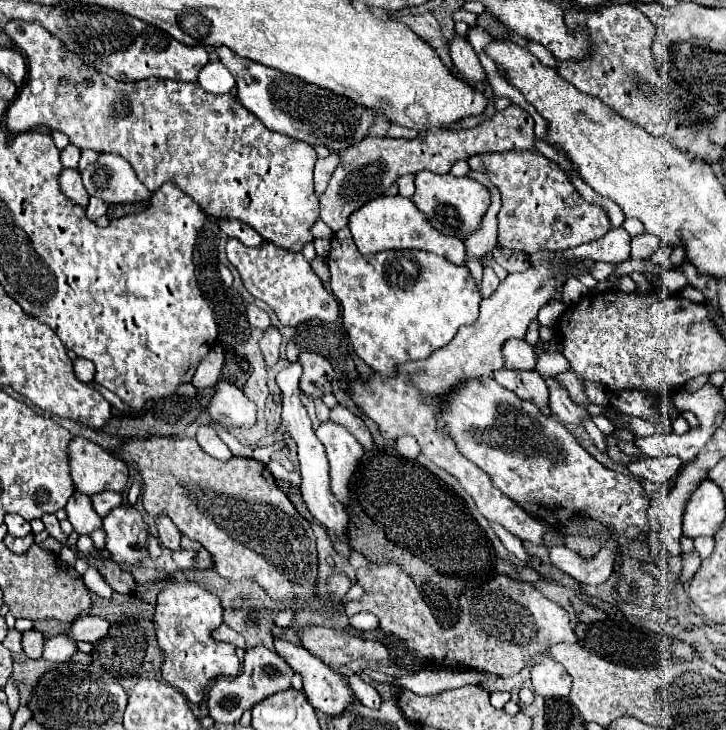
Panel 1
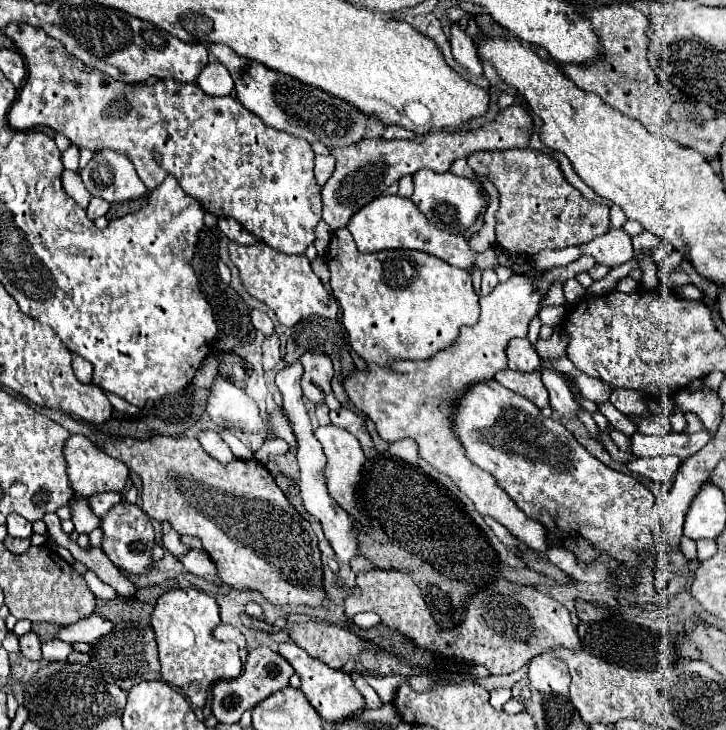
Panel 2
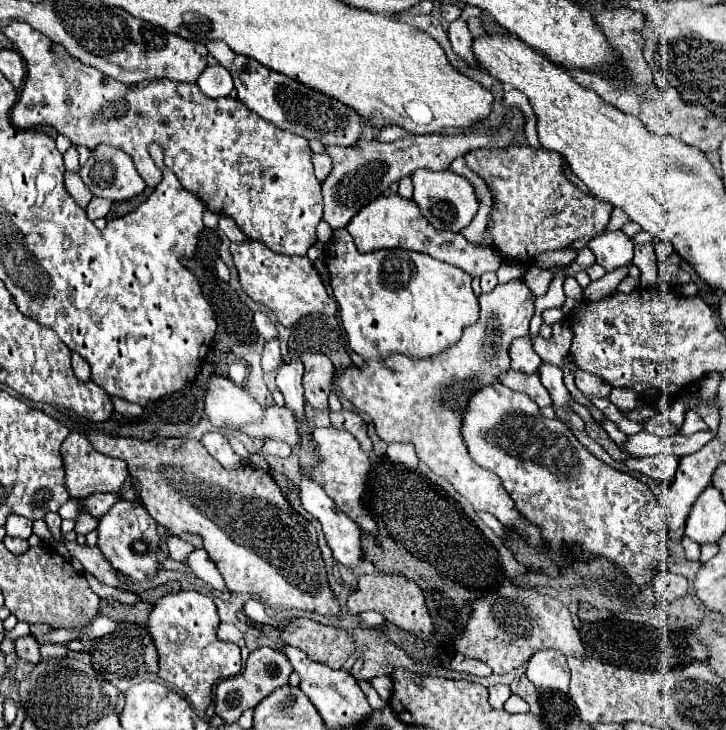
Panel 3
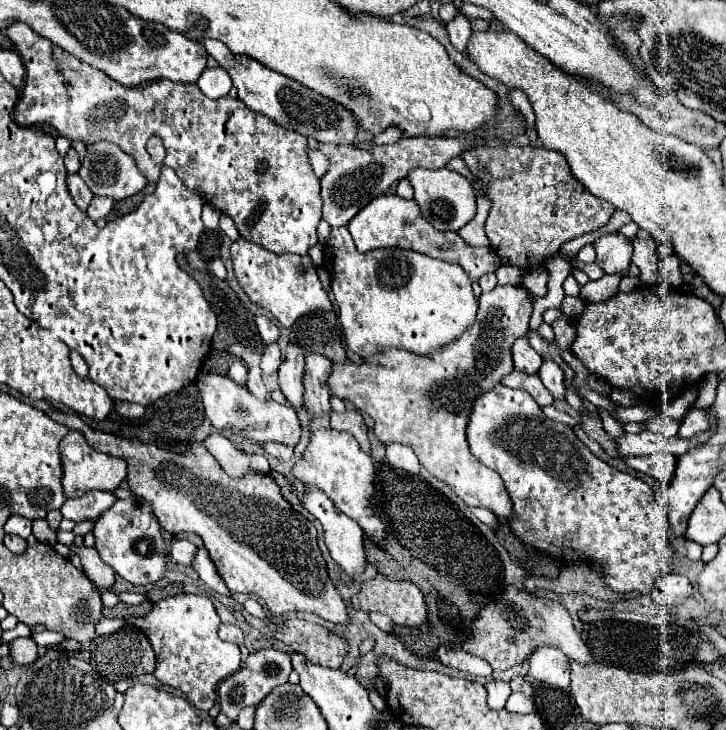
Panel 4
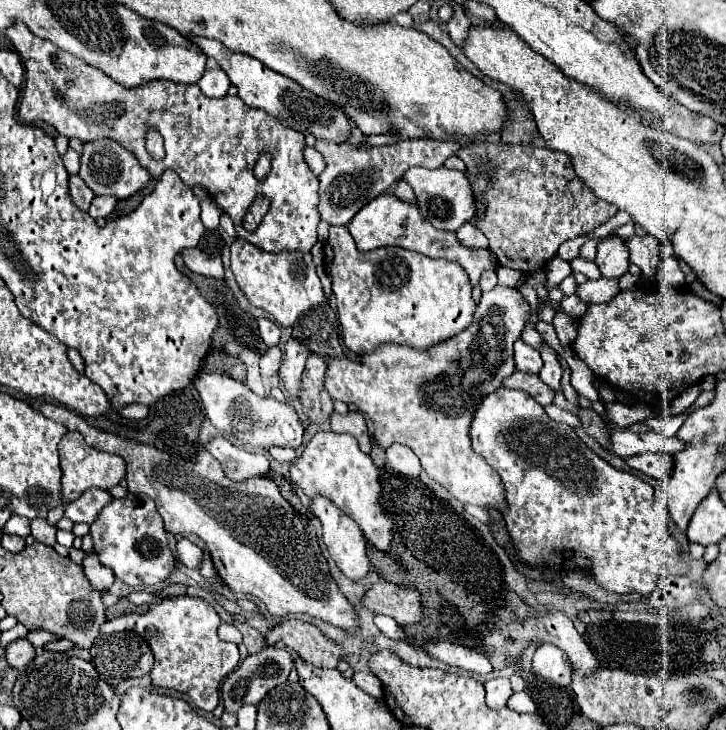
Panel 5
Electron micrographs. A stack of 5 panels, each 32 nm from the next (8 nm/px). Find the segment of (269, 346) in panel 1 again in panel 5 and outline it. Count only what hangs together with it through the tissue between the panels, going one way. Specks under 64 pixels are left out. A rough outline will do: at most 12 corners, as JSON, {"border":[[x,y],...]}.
{"border":[[270,346],[260,360],[262,376],[276,374],[282,362],[278,346]]}

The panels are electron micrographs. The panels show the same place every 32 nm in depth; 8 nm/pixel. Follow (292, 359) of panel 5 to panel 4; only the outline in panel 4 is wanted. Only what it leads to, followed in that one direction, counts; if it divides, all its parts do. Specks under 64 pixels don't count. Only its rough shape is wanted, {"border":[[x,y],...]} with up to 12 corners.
{"border":[[290,344],[278,384],[292,408],[302,408],[304,350]]}

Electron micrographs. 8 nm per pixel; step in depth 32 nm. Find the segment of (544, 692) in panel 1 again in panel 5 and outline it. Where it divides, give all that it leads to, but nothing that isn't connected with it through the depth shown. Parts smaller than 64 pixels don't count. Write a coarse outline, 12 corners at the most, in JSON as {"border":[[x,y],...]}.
{"border":[[554,644],[536,648],[532,668],[542,680],[564,688],[572,664]]}

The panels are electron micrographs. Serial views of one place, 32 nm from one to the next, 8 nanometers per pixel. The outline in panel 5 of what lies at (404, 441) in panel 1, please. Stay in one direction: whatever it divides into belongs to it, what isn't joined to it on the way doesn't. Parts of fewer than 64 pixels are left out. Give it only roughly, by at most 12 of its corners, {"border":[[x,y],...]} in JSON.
{"border":[[408,446],[386,450],[388,466],[404,476],[418,476],[418,456]]}

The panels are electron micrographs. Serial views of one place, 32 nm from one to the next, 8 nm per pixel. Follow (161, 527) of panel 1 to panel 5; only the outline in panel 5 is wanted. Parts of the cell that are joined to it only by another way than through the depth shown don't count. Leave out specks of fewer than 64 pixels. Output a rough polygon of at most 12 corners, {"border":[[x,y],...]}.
{"border":[[176,542],[176,560],[198,568],[202,550],[196,544]]}

